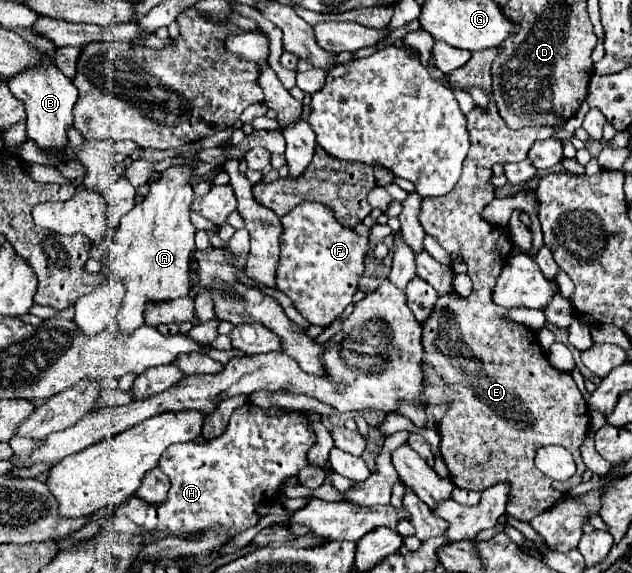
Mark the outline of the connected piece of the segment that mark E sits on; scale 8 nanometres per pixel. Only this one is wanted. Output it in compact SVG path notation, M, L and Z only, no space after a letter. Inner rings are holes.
M489 102L489 112L471 110L471 112L467 114L467 128L469 128L471 148L469 148L469 154L467 154L467 158L465 158L463 174L461 174L457 186L455 186L449 194L445 194L445 196L439 196L439 198L423 198L421 210L419 210L419 224L425 228L425 232L427 232L429 236L433 236L447 252L461 252L461 256L463 256L463 260L465 260L465 264L467 264L467 274L469 274L471 280L473 280L473 292L471 292L469 298L461 298L457 292L447 294L447 296L439 296L437 306L435 306L435 310L433 310L433 316L429 316L429 318L425 320L425 324L423 324L423 346L425 346L425 392L423 392L423 396L425 396L425 404L429 404L429 406L443 404L443 402L449 402L449 404L451 404L449 410L447 410L447 414L443 416L439 428L437 428L439 434L441 434L441 456L443 456L443 460L445 460L445 464L447 464L451 482L453 482L457 488L463 488L463 490L477 490L477 492L483 492L485 488L491 488L491 486L495 486L495 484L499 484L499 482L507 482L507 484L511 486L511 490L509 490L507 512L509 512L511 516L515 516L517 520L527 522L527 520L531 520L533 516L545 512L545 508L553 508L553 504L557 504L557 500L563 500L563 498L567 496L569 490L573 490L575 486L581 484L581 474L585 472L585 464L583 464L583 460L581 460L579 446L581 446L581 440L585 438L585 434L587 434L587 430L589 430L589 410L587 410L587 404L585 404L585 400L583 400L583 396L581 396L577 384L573 382L571 374L563 374L563 372L555 370L555 368L547 362L547 356L545 356L545 352L541 350L541 346L539 346L539 342L537 342L537 334L535 334L531 328L527 328L527 326L521 326L521 324L515 324L515 322L505 320L503 314L507 312L507 308L501 308L501 306L493 304L493 300L491 300L493 284L495 284L497 276L501 274L501 268L503 268L503 264L505 264L505 258L511 254L513 242L511 242L511 236L509 236L509 228L487 224L487 222L481 218L481 212L483 212L483 208L495 198L495 188L487 182L487 180L491 178L491 170L489 170L489 168L491 168L493 164L497 164L497 162L505 164L505 162L525 160L525 156L527 156L527 152L529 152L529 148L533 146L535 140L551 138L551 134L557 132L561 126L557 126L557 128L521 128L521 130L511 130L511 128L507 128L507 124L503 122L503 118L499 116L499 112L497 112L497 108L495 108L495 102ZM547 444L563 446L563 448L567 448L567 450L573 454L575 464L577 464L577 474L575 474L573 478L569 478L569 480L565 480L565 482L555 482L555 480L547 478L541 470L537 470L537 466L533 464L535 452L537 452L541 446L547 446Z

